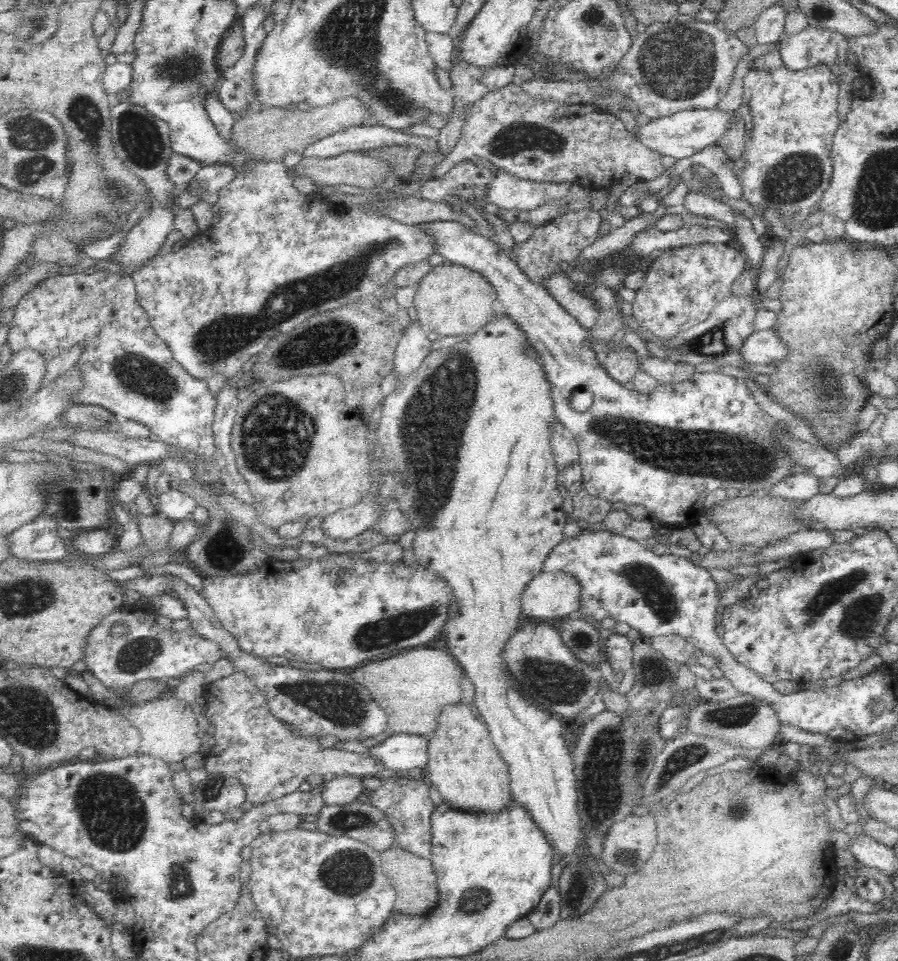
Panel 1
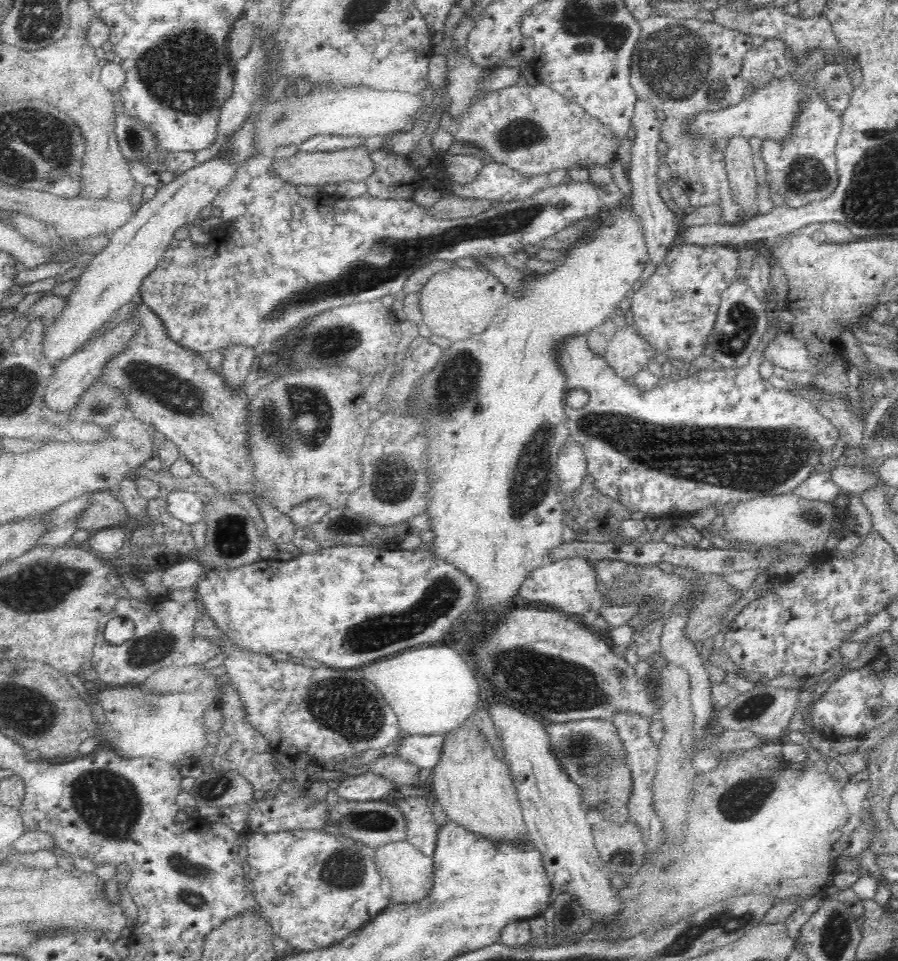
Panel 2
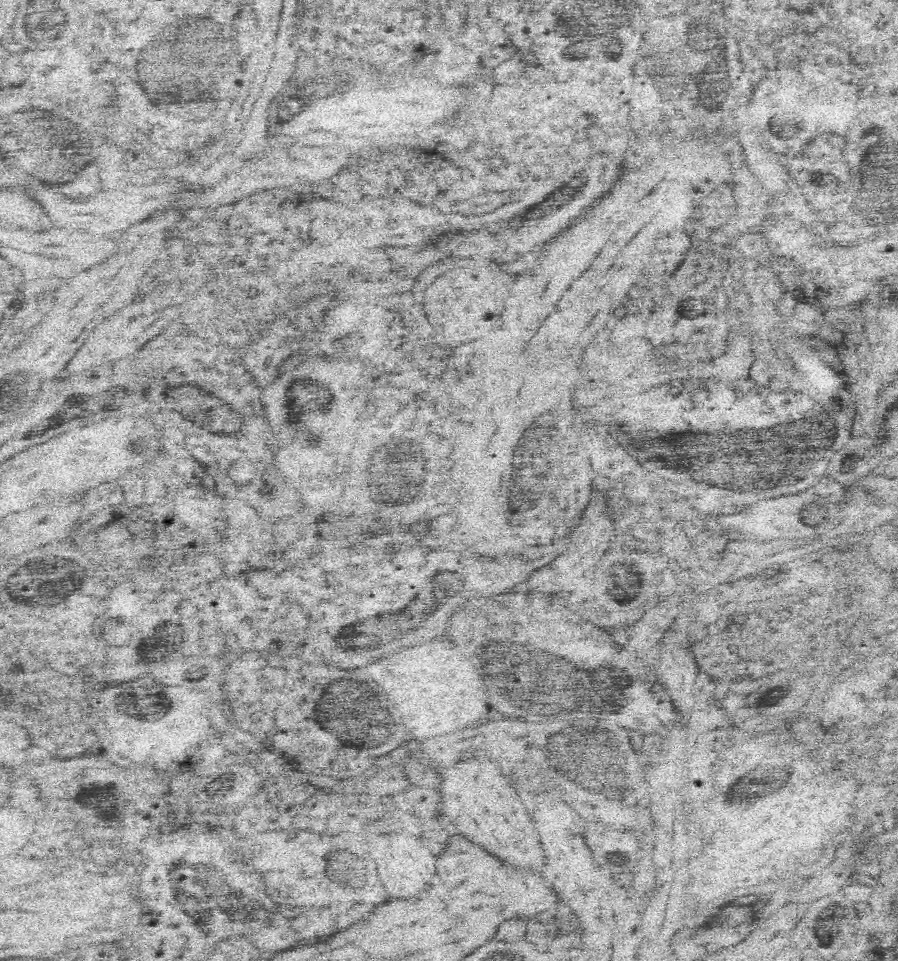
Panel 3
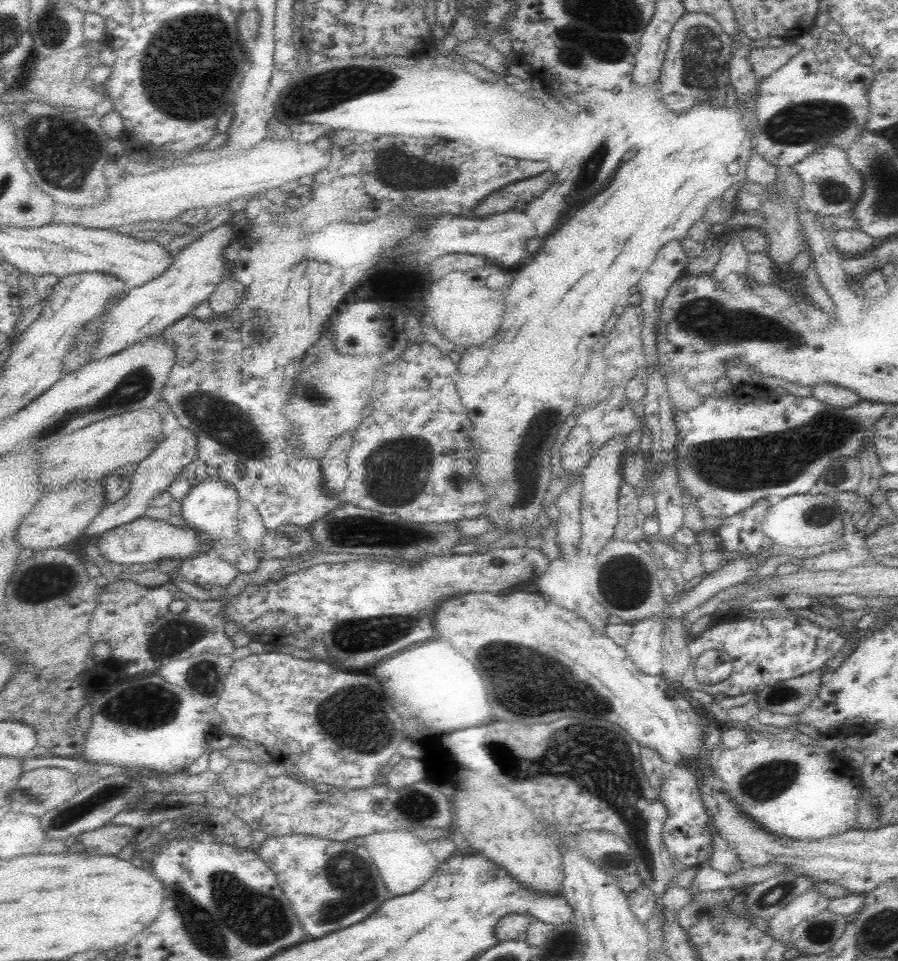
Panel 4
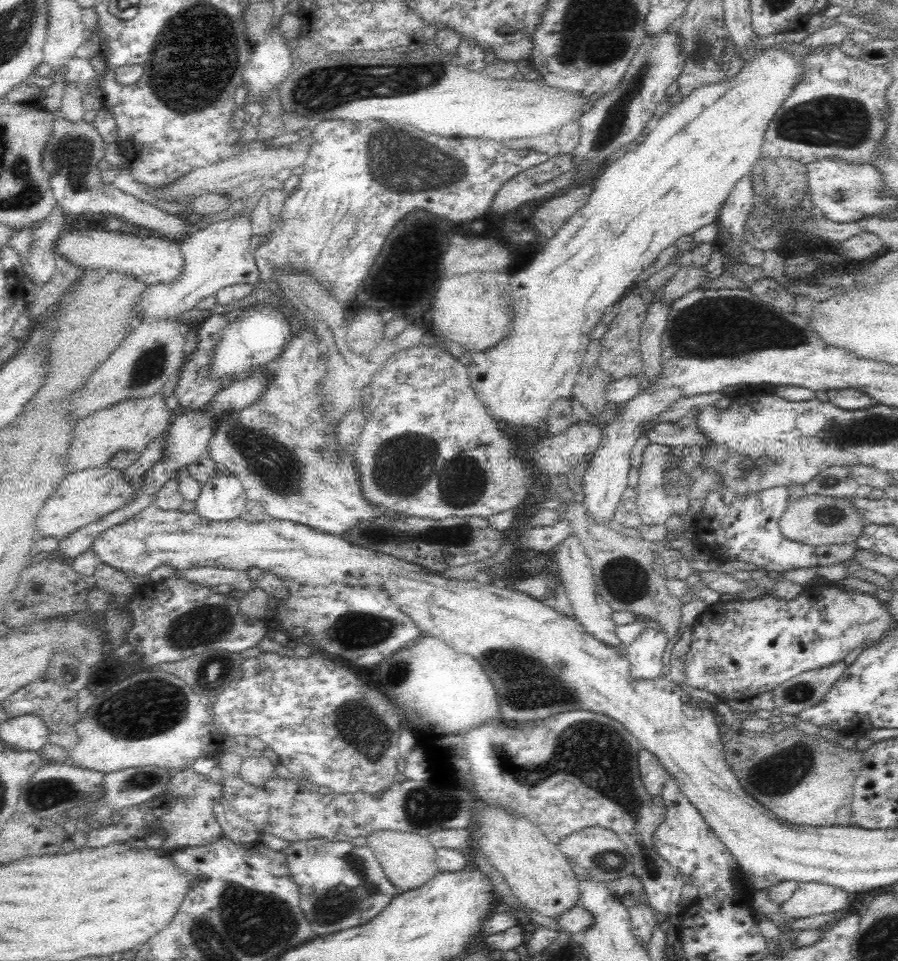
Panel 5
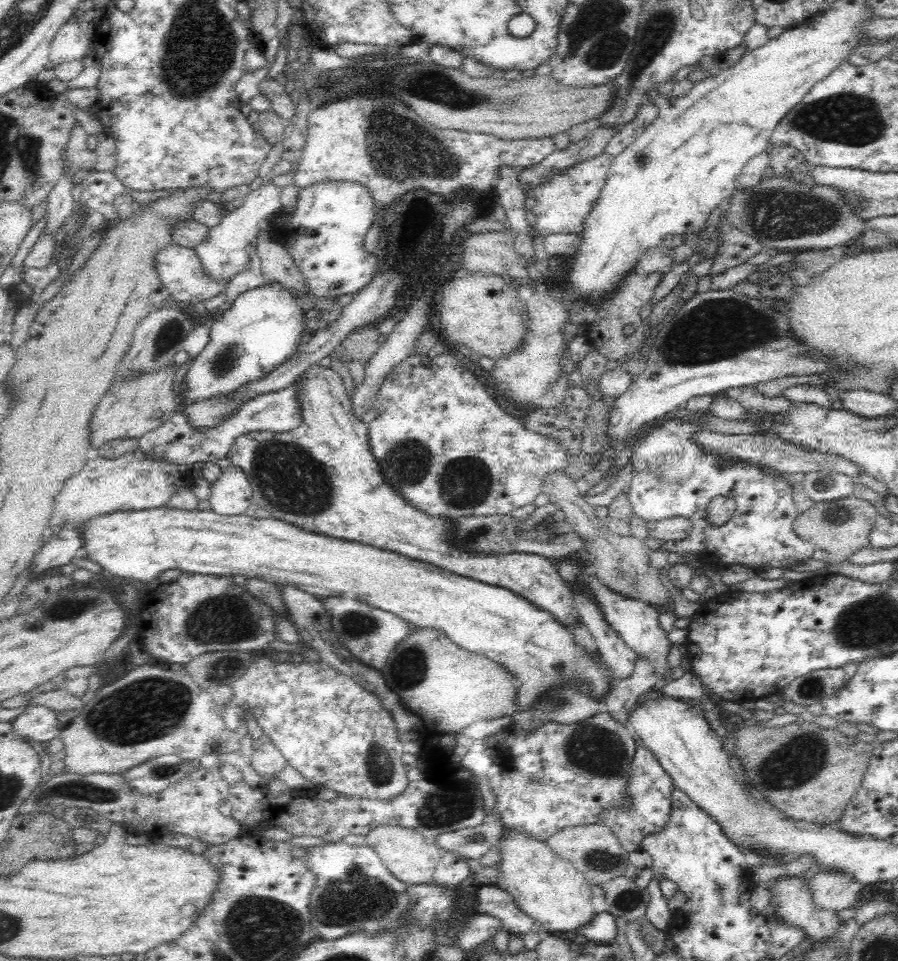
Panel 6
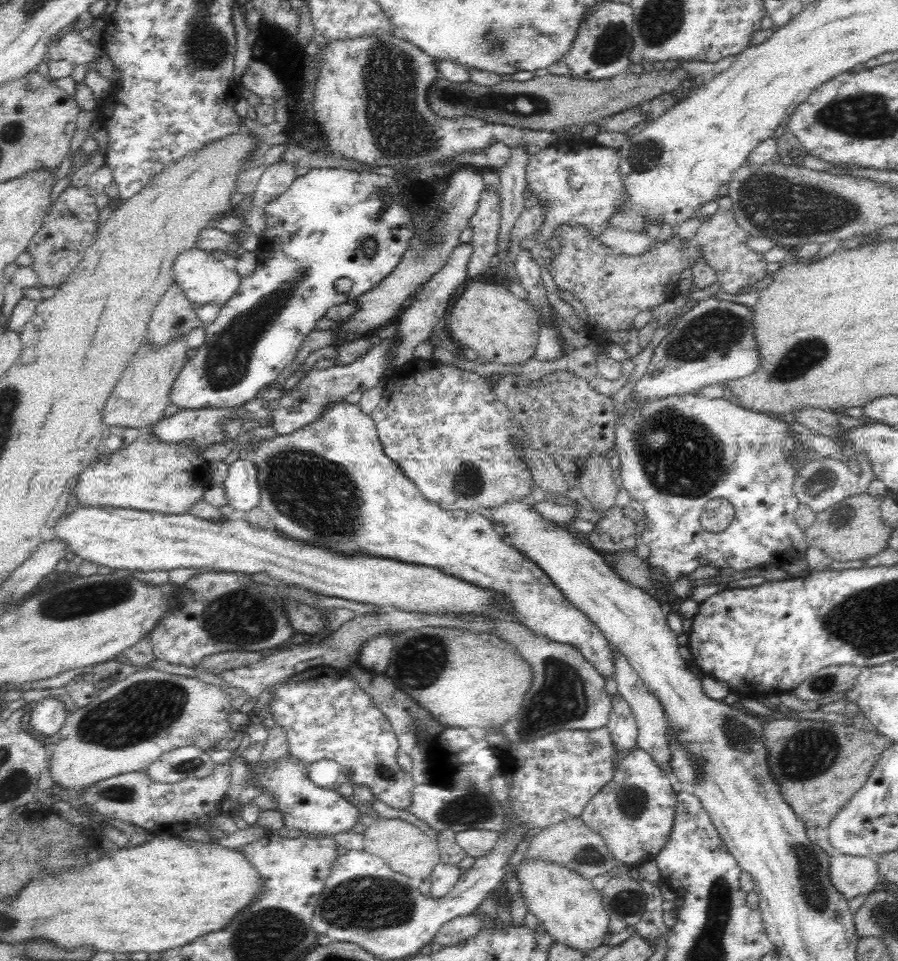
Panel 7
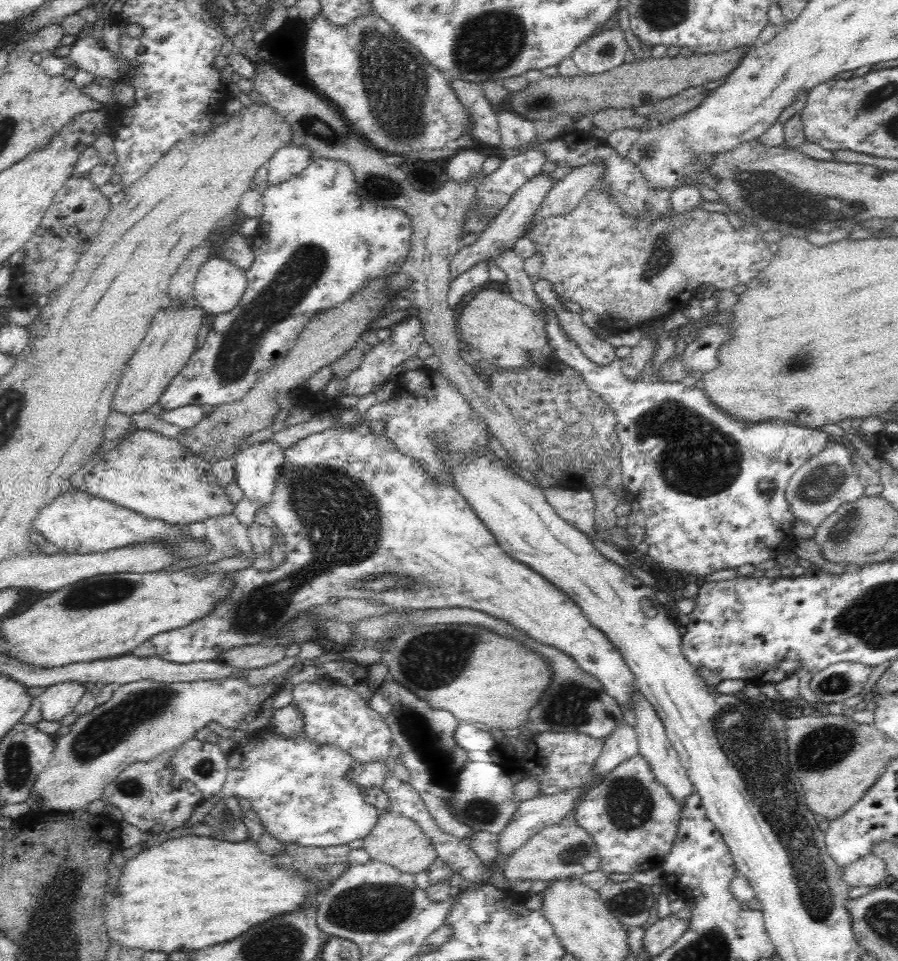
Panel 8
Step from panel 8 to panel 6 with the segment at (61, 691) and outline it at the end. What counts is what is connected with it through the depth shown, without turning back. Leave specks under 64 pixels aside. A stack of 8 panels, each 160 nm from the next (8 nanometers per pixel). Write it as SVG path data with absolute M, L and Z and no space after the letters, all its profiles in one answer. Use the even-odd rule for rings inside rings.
M31 706L10 722L16 735L22 739L46 746L49 741L59 738L56 715L44 706Z

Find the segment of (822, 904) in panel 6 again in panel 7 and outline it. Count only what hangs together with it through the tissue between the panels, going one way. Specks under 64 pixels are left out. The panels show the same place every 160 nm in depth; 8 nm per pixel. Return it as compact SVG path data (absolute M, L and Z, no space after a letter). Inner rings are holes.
M834 853L829 858L828 878L846 901L873 892L878 883L878 855L842 855Z

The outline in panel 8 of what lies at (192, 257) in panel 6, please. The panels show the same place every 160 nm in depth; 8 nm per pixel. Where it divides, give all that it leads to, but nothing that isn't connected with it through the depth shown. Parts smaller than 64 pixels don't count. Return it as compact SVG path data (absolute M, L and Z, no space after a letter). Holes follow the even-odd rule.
M211 255L194 276L193 298L206 314L232 310L246 286L245 272L228 260Z

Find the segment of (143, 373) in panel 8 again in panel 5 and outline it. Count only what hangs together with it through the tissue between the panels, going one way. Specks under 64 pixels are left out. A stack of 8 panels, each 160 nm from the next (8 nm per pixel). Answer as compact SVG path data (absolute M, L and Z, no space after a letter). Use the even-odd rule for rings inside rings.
M158 393L152 398L119 402L78 421L72 434L72 446L68 450L67 472L104 468L122 451L130 450L141 455L148 445L166 434L175 414L168 409L165 398Z

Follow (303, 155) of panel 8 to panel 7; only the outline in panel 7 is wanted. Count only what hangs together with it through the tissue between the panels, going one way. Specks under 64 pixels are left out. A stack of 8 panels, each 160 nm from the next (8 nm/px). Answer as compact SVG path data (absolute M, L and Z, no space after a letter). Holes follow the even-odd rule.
M276 161L270 167L266 167L253 192L253 198L249 204L256 209L264 209L268 203L276 200L284 194L294 182L293 165Z

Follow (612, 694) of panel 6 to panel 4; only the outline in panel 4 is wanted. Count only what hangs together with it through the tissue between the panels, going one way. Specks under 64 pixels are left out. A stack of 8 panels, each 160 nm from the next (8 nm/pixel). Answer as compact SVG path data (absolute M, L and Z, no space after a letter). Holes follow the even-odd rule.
M654 617L632 623L632 634L625 651L640 672L660 675L664 625Z

